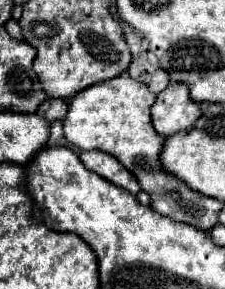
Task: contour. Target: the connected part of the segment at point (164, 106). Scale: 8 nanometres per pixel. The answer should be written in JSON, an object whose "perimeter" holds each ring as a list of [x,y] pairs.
{"perimeter":[[[173,83],[163,89],[151,107],[151,123],[161,137],[191,129],[199,117],[199,105],[191,101],[189,89],[183,83]]]}

